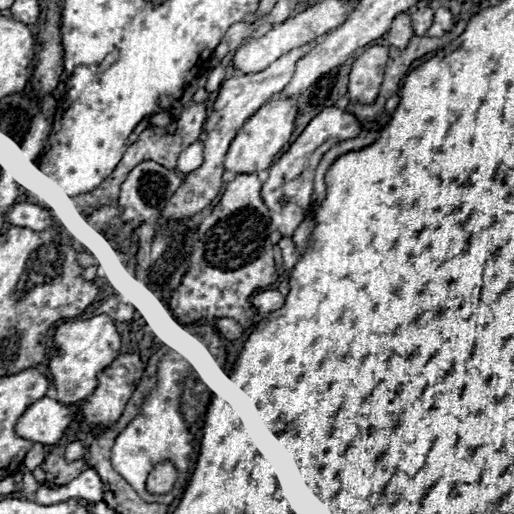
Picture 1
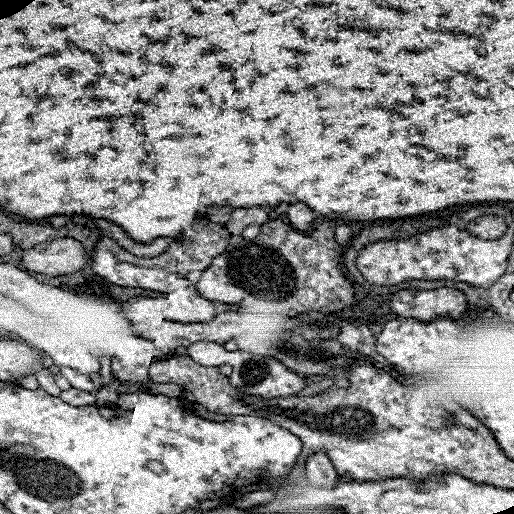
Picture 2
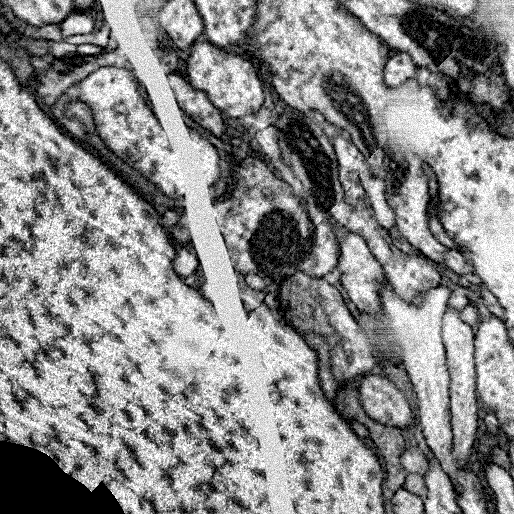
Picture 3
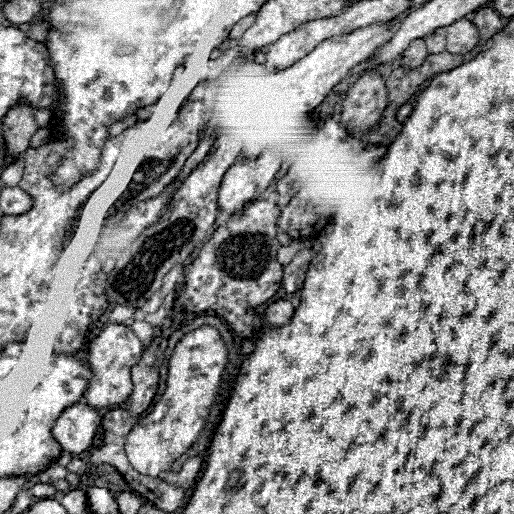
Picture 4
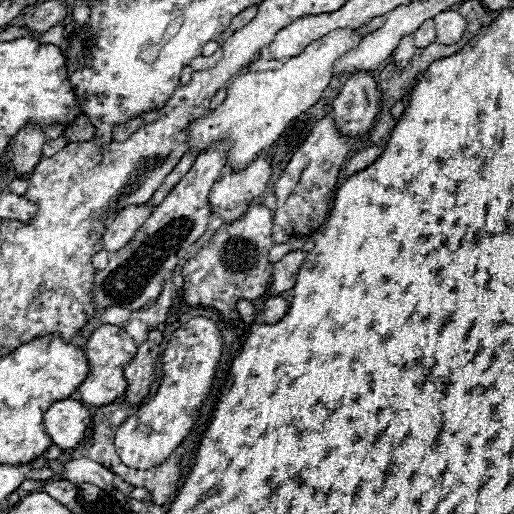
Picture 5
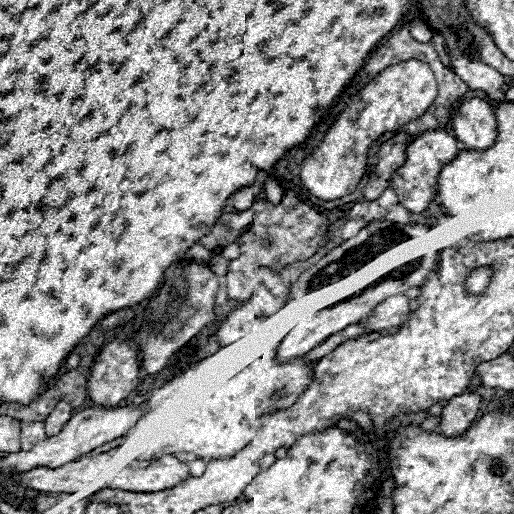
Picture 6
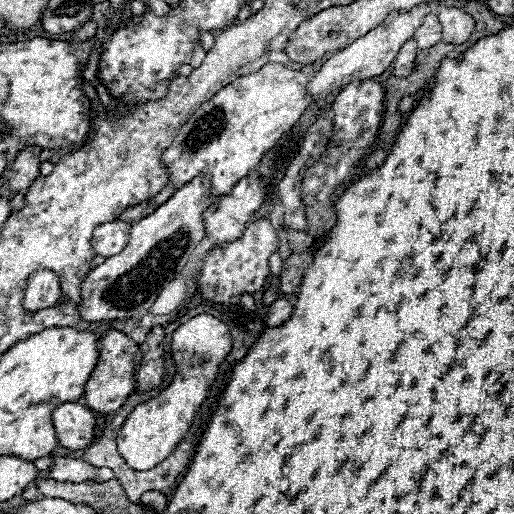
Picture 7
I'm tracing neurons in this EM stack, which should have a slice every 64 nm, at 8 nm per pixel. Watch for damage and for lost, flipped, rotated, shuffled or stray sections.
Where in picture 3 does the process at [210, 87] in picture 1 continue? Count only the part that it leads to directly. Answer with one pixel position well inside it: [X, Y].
[468, 314]

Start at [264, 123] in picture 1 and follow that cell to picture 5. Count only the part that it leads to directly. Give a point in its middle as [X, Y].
[229, 197]

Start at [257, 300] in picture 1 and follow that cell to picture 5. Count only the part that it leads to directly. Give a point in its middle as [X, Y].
[276, 308]

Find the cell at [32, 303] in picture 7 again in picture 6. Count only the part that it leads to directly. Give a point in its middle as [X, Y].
[479, 278]

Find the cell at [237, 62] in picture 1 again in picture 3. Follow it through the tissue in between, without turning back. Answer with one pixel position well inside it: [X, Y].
[459, 341]

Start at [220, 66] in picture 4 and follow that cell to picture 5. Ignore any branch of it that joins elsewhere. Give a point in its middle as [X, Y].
[200, 64]

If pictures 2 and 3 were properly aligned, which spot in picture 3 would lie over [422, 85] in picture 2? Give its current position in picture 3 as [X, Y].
[1, 253]

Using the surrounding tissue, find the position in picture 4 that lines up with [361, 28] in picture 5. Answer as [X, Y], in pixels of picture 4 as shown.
[371, 33]

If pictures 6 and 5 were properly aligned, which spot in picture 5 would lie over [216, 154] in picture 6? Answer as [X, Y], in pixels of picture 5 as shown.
[315, 345]

